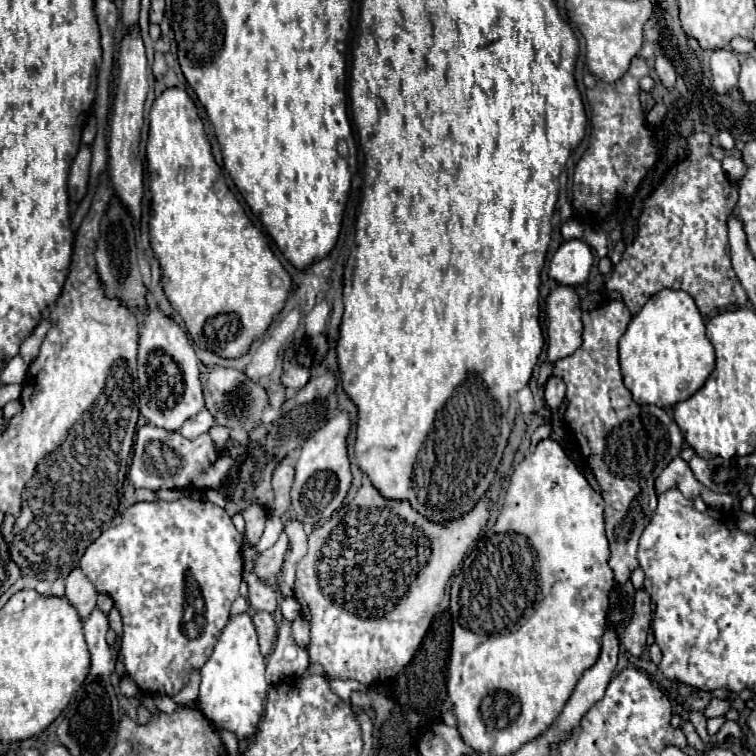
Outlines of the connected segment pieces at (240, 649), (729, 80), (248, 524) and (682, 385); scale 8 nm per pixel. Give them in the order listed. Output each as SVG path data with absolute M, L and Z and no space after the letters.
M249 612L231 616L223 628L213 654L201 668L201 688L199 688L199 710L211 720L237 732L237 738L253 736L257 722L263 712L263 700L267 696L265 682L265 658L259 652L257 632L251 622Z
M721 48L711 52L711 76L717 94L729 94L733 88L737 88L739 68L741 64L733 50Z
M253 502L251 506L247 506L241 516L245 518L245 532L247 532L247 538L251 544L257 544L261 534L263 534L263 528L265 528L265 522L267 522L267 508L265 506L259 506L257 502Z
M665 288L651 296L649 302L641 308L641 312L631 318L625 334L619 340L619 362L623 382L639 404L655 404L661 408L669 408L697 392L715 368L715 350L705 334L705 320L699 314L695 300L687 292L671 288Z

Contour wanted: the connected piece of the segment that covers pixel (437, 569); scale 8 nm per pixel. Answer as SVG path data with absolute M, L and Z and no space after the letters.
M363 482L351 502L311 532L309 552L297 566L295 598L303 608L303 616L311 622L311 662L319 662L331 678L357 680L365 686L397 676L419 648L449 578L487 524L489 510L491 500L485 494L461 518L431 522L413 510L407 500L389 500L371 482Z

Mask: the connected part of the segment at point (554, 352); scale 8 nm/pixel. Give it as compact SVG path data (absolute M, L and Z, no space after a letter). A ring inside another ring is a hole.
M555 288L547 296L547 362L555 364L581 346L581 310L573 288Z

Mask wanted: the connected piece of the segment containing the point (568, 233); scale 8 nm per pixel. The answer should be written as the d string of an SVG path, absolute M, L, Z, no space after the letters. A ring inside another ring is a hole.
M568 220L561 226L561 234L564 241L579 239L583 236L583 226L575 220Z

